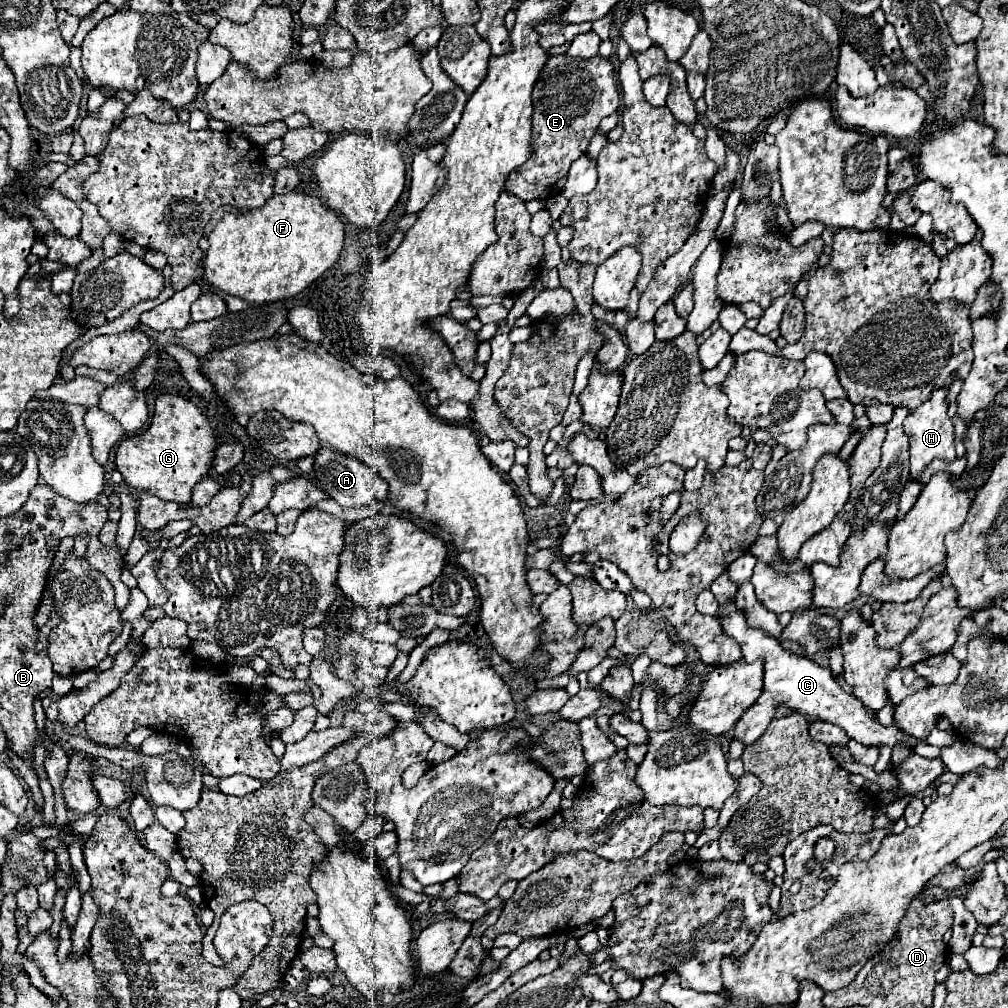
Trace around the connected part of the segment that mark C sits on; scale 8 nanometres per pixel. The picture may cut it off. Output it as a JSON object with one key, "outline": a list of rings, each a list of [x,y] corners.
{"outline":[[[736,601],[724,603],[718,607],[716,617],[722,621],[726,635],[734,637],[742,649],[742,659],[744,661],[756,661],[756,657],[766,659],[766,671],[764,671],[764,699],[774,699],[774,701],[782,701],[786,707],[790,707],[792,711],[798,711],[802,715],[810,715],[812,719],[824,719],[830,723],[840,725],[850,739],[862,743],[862,745],[872,745],[872,747],[896,747],[896,745],[906,745],[910,749],[916,747],[916,739],[906,735],[904,731],[900,731],[896,725],[892,727],[884,727],[874,715],[870,715],[866,711],[866,707],[862,705],[860,699],[856,699],[854,695],[846,693],[840,683],[832,677],[832,671],[828,667],[820,667],[818,663],[814,665],[810,659],[794,655],[790,651],[784,651],[780,641],[774,639],[772,635],[768,635],[762,629],[750,627],[746,621],[746,611],[740,609],[736,605]]]}

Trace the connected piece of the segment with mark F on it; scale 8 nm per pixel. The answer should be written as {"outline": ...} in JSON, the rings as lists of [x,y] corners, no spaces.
{"outline":[[[292,191],[286,195],[272,195],[258,209],[248,209],[244,213],[224,213],[220,223],[208,235],[208,241],[210,249],[204,259],[204,277],[218,291],[250,303],[272,303],[296,297],[336,263],[344,245],[344,223],[318,197]]]}

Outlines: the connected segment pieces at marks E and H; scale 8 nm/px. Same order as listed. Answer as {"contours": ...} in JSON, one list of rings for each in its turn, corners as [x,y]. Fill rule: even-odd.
{"contours":[[[[554,55],[542,67],[532,93],[532,157],[512,171],[504,189],[522,201],[548,199],[558,195],[566,183],[568,169],[574,159],[586,155],[598,123],[616,113],[620,107],[620,93],[616,87],[616,73],[610,57],[574,59],[570,55]]],[[[938,389],[934,395],[922,403],[922,407],[914,409],[906,419],[904,419],[904,431],[910,435],[910,475],[918,477],[922,469],[932,461],[932,459],[944,459],[944,461],[954,461],[956,451],[954,451],[954,423],[948,415],[948,401],[946,401],[948,389]]]]}

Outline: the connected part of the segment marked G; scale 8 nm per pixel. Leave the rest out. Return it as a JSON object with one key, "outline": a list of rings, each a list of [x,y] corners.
{"outline":[[[160,395],[150,427],[120,441],[116,449],[116,469],[138,493],[148,491],[164,501],[188,503],[194,483],[204,479],[212,467],[214,449],[216,437],[202,411],[182,397]]]}

